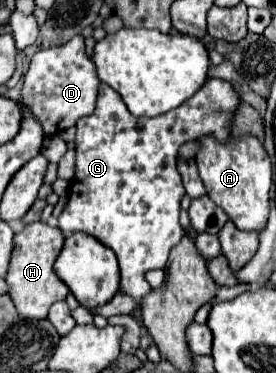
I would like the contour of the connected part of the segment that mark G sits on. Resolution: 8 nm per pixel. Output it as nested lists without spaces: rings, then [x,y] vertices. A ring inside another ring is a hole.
[[[207,79],[205,85],[189,101],[185,101],[185,105],[181,105],[181,109],[173,109],[173,113],[165,113],[165,117],[149,117],[149,121],[141,117],[141,121],[137,121],[137,117],[133,117],[125,109],[121,97],[117,97],[117,93],[113,93],[113,89],[109,89],[107,85],[101,85],[95,111],[77,121],[75,179],[69,185],[69,201],[59,217],[59,229],[65,235],[71,235],[75,231],[93,235],[97,241],[113,249],[121,267],[121,291],[131,295],[133,299],[141,299],[149,293],[151,287],[145,281],[145,273],[149,269],[163,269],[169,251],[185,235],[185,229],[179,225],[179,199],[185,193],[175,165],[179,145],[209,133],[213,133],[219,141],[229,139],[229,123],[237,103],[239,97],[227,81]],[[213,111],[225,113],[223,117],[227,119],[227,131],[217,131],[217,125],[205,125],[205,117],[217,123],[217,115],[213,115]]]

